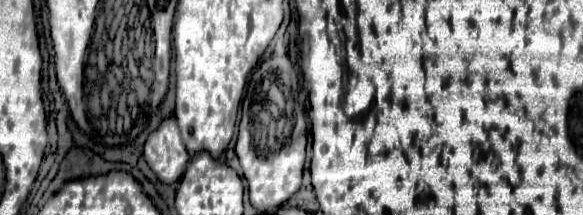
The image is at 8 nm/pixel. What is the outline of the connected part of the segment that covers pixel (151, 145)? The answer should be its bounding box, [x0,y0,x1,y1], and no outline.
[144,117,190,185]

